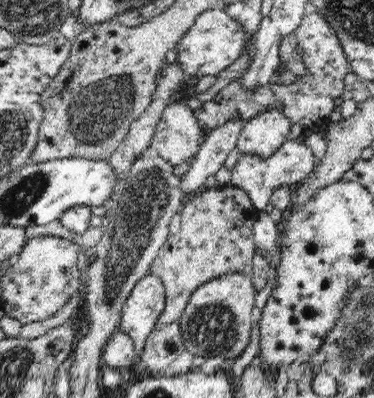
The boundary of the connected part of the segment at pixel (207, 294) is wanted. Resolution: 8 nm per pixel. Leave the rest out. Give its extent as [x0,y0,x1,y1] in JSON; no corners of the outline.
[178,272,256,358]

